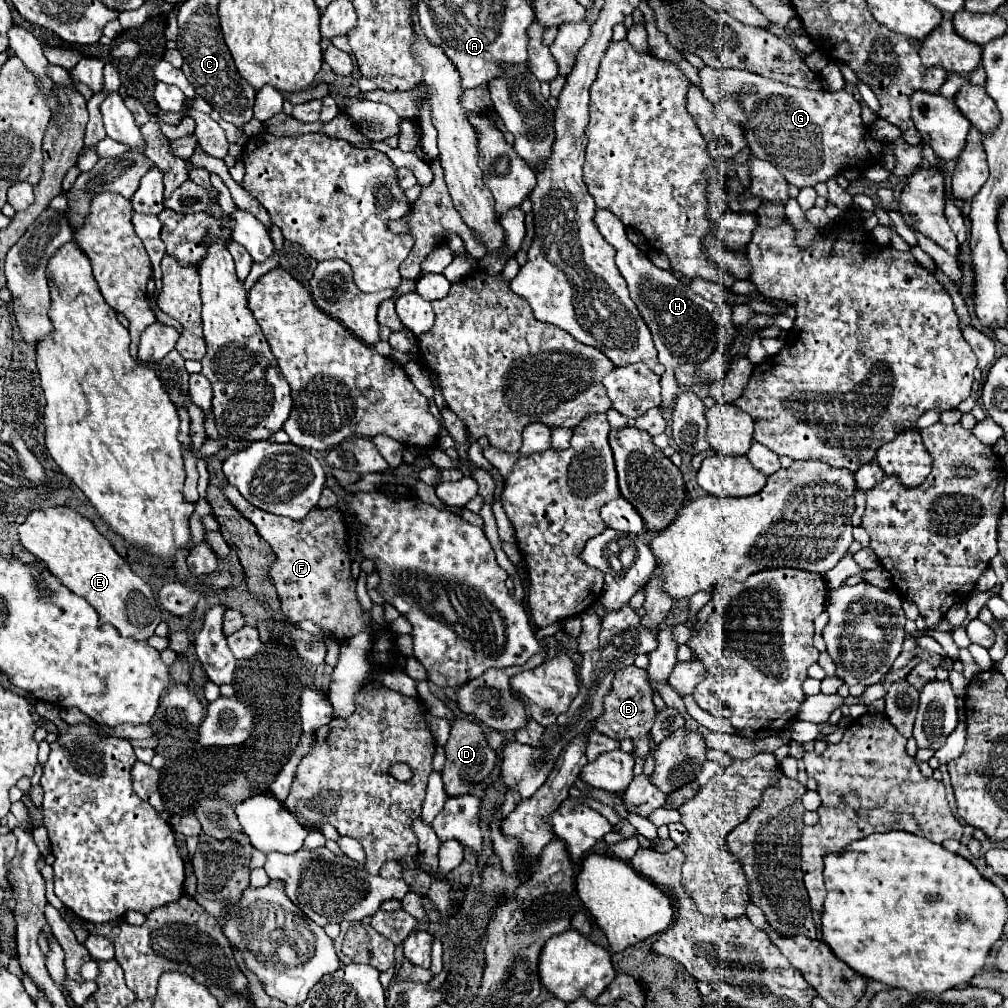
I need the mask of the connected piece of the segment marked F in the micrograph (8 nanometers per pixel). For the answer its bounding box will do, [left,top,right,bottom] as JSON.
[224,485,370,639]

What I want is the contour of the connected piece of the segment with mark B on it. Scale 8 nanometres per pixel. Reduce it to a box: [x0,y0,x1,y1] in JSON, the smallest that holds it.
[594,665,656,759]

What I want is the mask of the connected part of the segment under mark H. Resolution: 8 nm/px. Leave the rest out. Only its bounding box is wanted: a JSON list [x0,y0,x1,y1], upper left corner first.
[594,209,738,407]

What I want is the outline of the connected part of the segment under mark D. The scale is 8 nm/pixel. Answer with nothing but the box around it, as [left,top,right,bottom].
[442,719,496,797]

